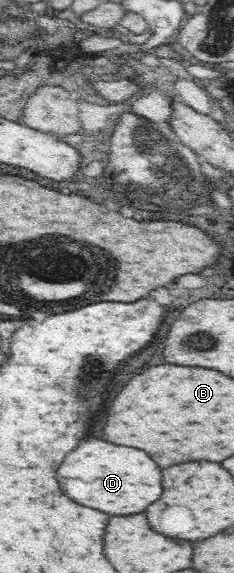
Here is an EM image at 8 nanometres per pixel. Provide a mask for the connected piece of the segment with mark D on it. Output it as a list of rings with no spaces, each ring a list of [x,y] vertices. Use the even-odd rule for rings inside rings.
[[[101,439],[79,441],[69,453],[65,453],[55,471],[55,479],[63,495],[79,505],[103,511],[107,515],[139,513],[145,505],[149,505],[149,501],[157,499],[157,493],[161,493],[159,467],[149,461],[147,453],[141,453],[141,449],[105,443]]]

